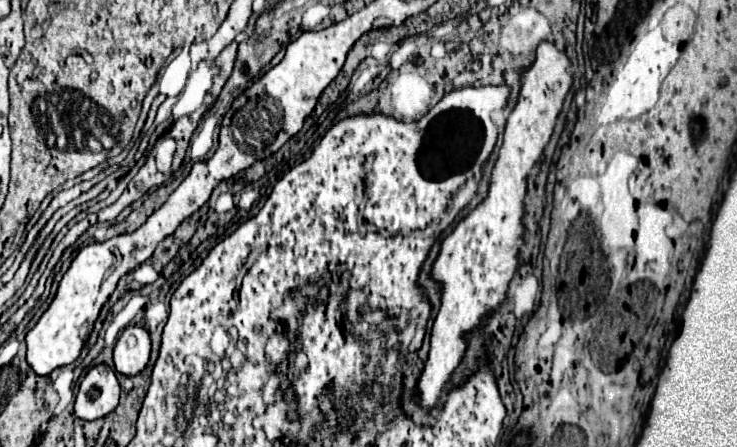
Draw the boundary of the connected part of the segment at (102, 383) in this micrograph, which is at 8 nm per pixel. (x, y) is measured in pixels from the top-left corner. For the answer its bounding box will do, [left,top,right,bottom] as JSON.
[75,364,119,420]

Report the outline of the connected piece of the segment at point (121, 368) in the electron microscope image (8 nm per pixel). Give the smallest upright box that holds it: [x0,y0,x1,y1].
[113,326,151,376]

